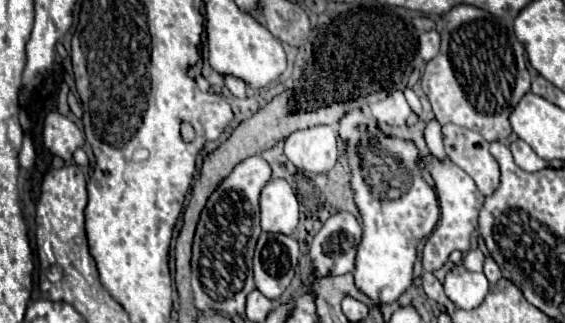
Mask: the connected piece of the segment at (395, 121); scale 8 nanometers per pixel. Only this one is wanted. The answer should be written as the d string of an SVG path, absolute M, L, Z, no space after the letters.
M395 90L385 100L373 104L371 106L371 114L375 116L375 120L385 122L385 124L397 128L397 126L403 126L405 124L407 116L411 114L411 108L409 108L403 92Z

